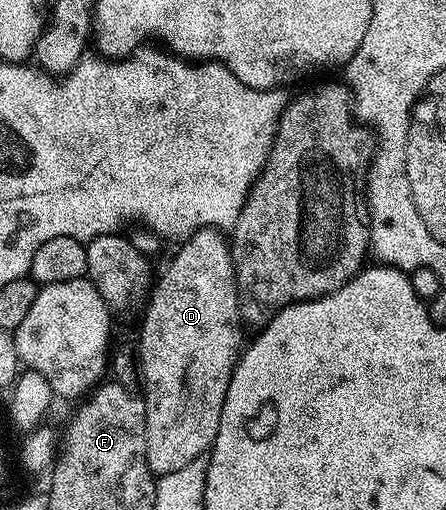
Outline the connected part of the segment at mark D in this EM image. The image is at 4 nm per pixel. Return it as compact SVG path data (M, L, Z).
M199 229L180 245L183 246L176 251L175 258L168 263L167 270L160 275L151 293L137 348L141 389L147 402L145 451L149 467L156 475L172 473L190 461L200 460L215 444L225 395L245 345L245 326L239 315L235 259L231 256L228 238L217 229Z

